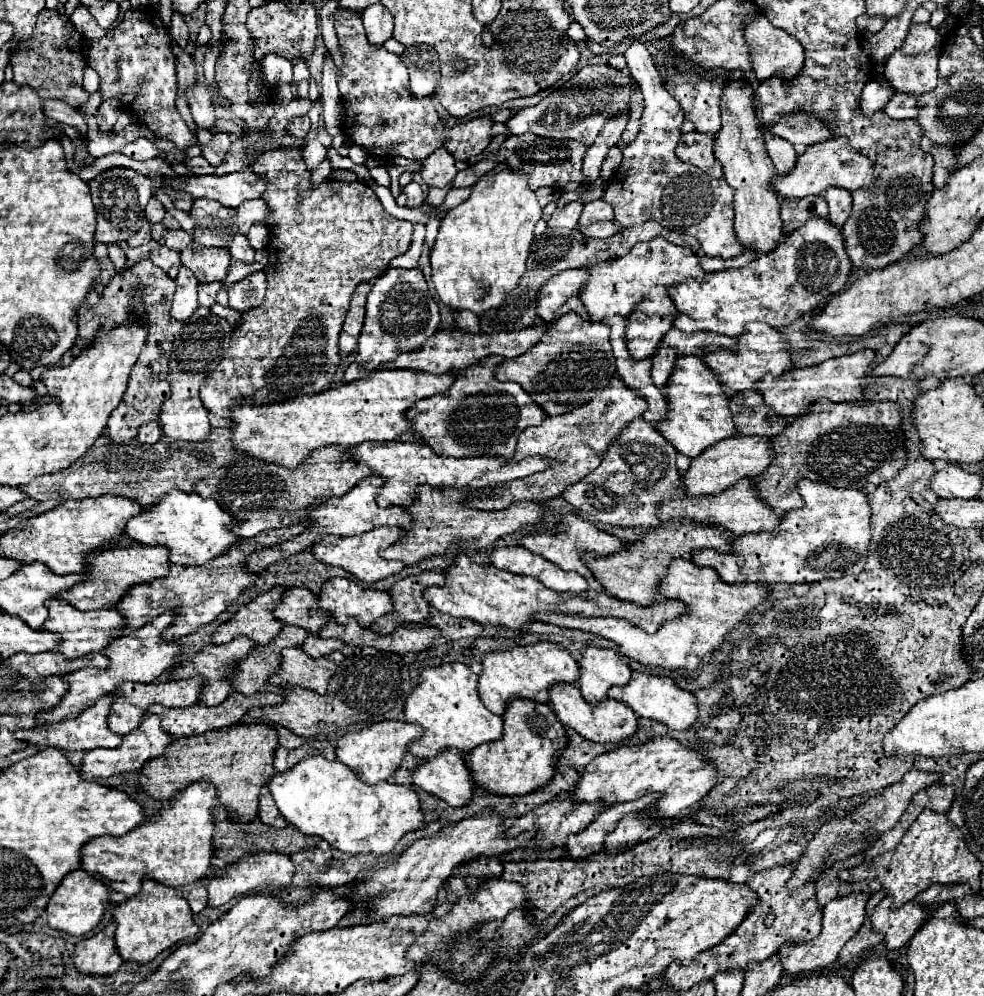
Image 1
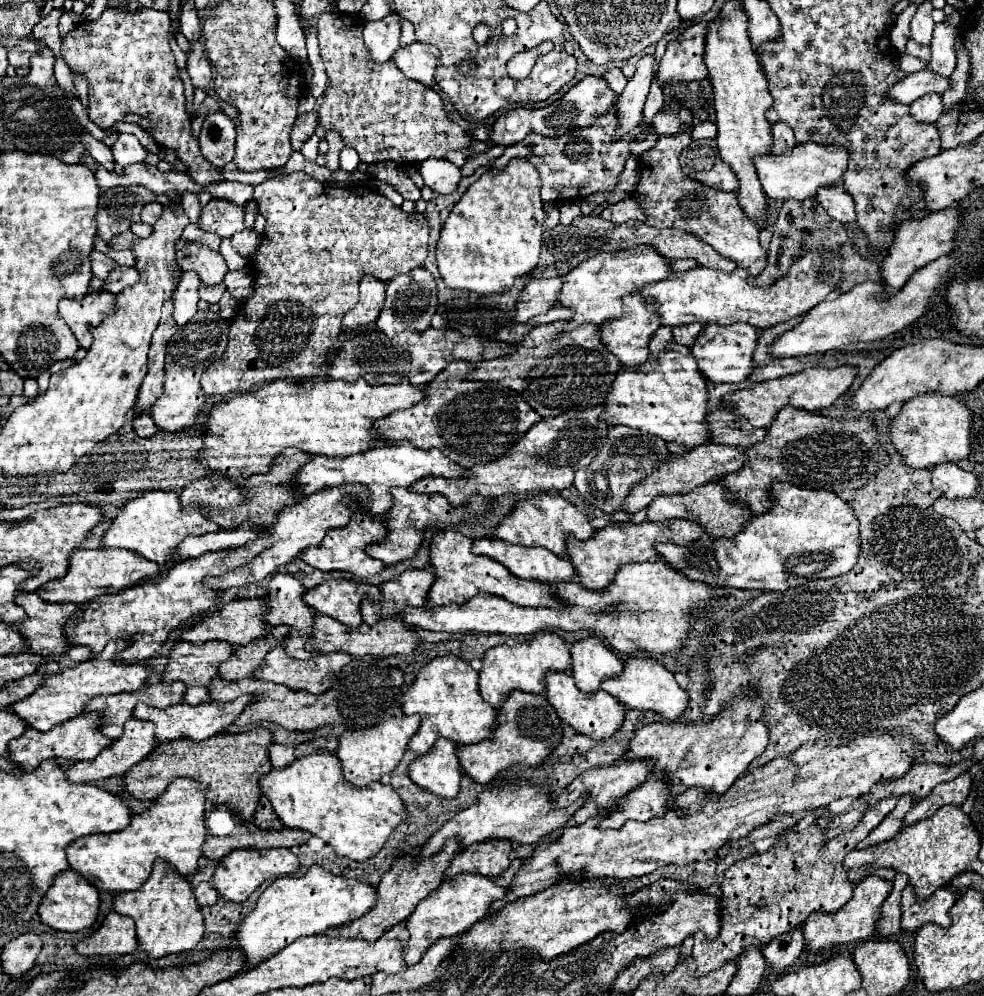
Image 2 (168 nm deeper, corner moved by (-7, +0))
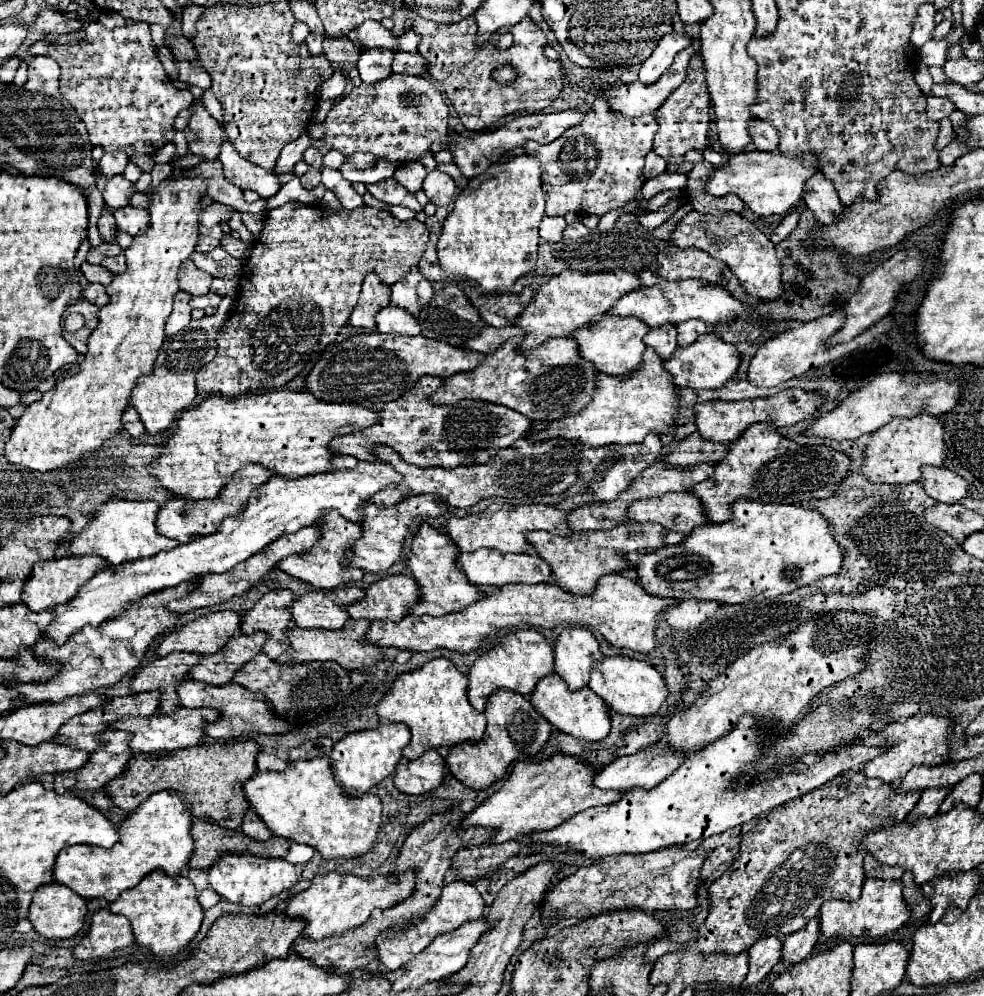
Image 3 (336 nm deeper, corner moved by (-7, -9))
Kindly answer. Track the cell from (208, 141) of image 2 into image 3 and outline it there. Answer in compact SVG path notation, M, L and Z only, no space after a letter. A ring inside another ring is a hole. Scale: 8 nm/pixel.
M202 98L192 102L190 112L192 116L184 128L188 150L206 160L216 160L220 154L220 146L222 146L220 124L208 114L208 110L202 104Z

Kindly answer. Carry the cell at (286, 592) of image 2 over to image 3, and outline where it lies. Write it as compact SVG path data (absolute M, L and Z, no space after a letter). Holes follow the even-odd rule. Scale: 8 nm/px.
M270 590L264 594L244 616L240 622L242 634L266 632L268 640L264 642L262 652L276 660L282 652L288 650L288 640L284 640L284 630L292 626L292 618L288 614L288 604L294 594L290 590Z

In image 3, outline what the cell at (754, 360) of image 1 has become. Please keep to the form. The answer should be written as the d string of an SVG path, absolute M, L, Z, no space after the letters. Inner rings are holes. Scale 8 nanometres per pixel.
M704 334L696 340L696 344L688 348L676 348L676 352L664 360L664 370L672 376L672 382L678 388L692 388L692 390L716 390L722 388L736 372L740 364L740 354L734 344L726 344L716 334Z

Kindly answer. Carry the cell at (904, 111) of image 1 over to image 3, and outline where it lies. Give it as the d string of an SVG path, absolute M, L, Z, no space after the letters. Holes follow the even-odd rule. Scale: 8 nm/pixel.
M928 96L928 106L926 106L926 116L930 120L942 120L946 116L950 116L956 110L956 106L948 100L948 98L936 98L936 96Z

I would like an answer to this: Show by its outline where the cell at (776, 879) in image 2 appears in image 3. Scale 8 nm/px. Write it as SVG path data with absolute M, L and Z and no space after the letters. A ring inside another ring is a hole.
M848 770L840 776L832 778L828 784L788 800L780 808L768 812L758 824L744 834L740 842L740 852L732 866L712 882L710 900L712 908L706 922L700 926L700 938L696 942L698 950L704 954L712 954L722 950L726 954L746 952L760 936L774 934L784 940L796 930L802 930L810 918L816 918L820 906L830 900L856 900L860 898L864 870L862 858L866 856L866 848L862 846L862 836L870 830L890 824L892 820L904 820L916 802L920 800L922 790L916 792L900 792L894 784L884 784L882 780L868 778L860 770Z

